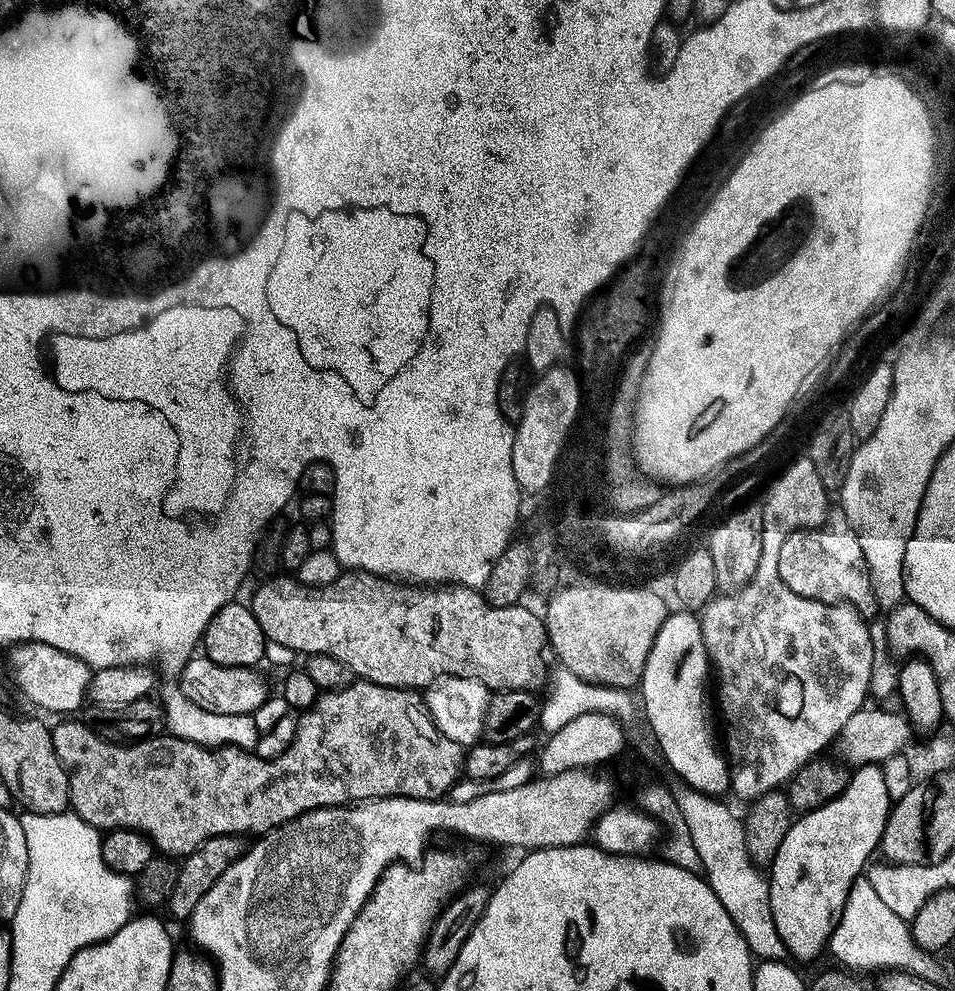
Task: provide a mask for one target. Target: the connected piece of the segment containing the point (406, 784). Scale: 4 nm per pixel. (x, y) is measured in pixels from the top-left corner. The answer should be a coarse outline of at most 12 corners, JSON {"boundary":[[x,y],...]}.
{"boundary":[[321,691],[263,760],[50,731],[71,811],[168,858],[461,779],[425,697]]}

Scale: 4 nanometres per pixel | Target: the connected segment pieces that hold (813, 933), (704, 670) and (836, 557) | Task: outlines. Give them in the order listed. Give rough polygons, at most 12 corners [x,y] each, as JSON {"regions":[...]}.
{"regions":[[[883,767],[793,819],[768,881],[789,957],[812,960],[879,849]],[[673,611],[638,692],[663,763],[720,798],[700,621]],[[843,511],[782,540],[794,594],[877,615],[868,563]]]}

